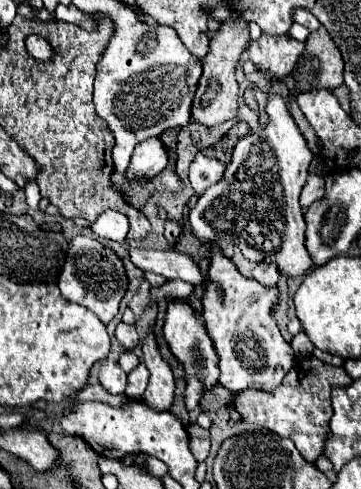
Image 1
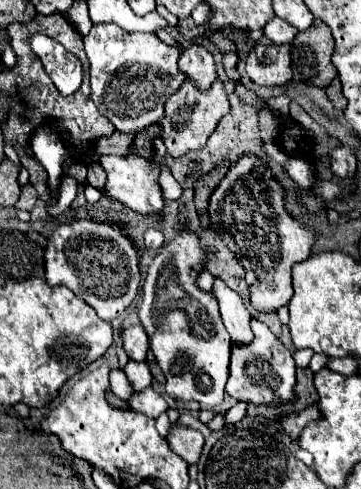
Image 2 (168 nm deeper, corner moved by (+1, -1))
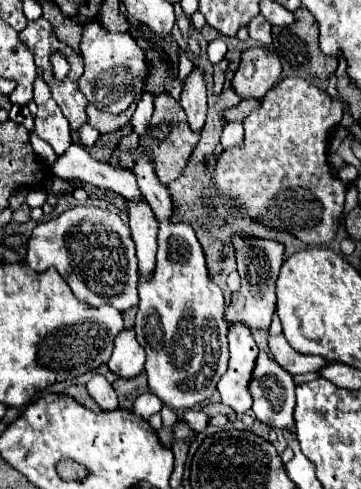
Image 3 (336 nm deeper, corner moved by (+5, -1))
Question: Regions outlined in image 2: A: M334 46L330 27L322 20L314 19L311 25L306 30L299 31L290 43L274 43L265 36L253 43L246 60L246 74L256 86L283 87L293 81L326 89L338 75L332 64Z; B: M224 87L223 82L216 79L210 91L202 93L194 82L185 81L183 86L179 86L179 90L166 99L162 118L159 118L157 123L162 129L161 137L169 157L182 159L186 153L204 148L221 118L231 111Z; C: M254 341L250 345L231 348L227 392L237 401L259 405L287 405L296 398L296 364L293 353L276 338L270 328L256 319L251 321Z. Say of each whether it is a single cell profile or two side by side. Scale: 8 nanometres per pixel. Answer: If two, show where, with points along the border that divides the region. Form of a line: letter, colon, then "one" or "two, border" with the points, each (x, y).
A: two, border (289, 43), (290, 62), (293, 80)
B: one
C: one

